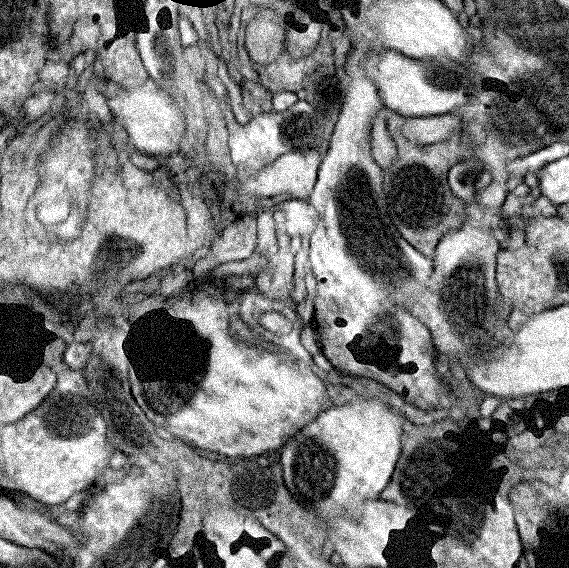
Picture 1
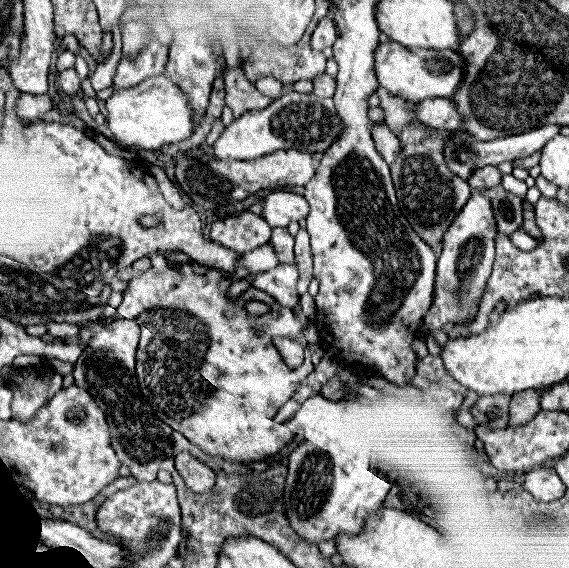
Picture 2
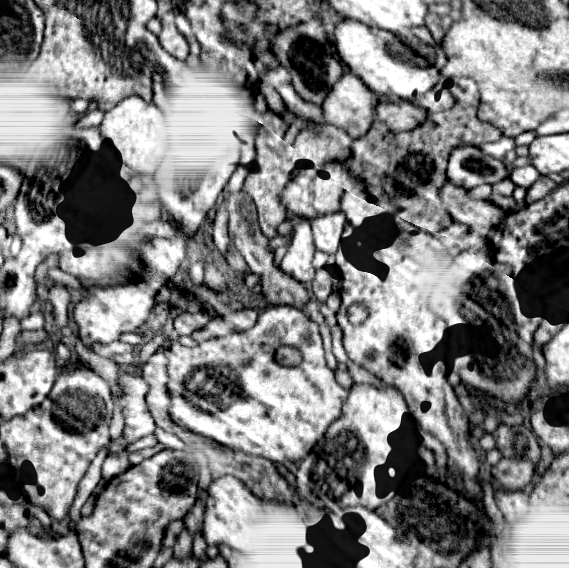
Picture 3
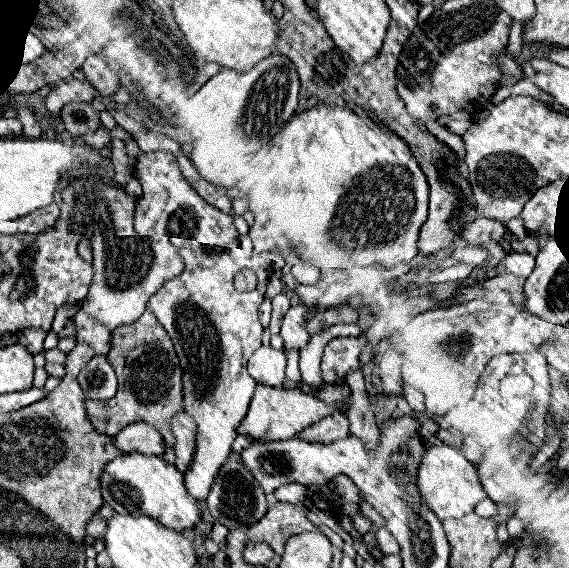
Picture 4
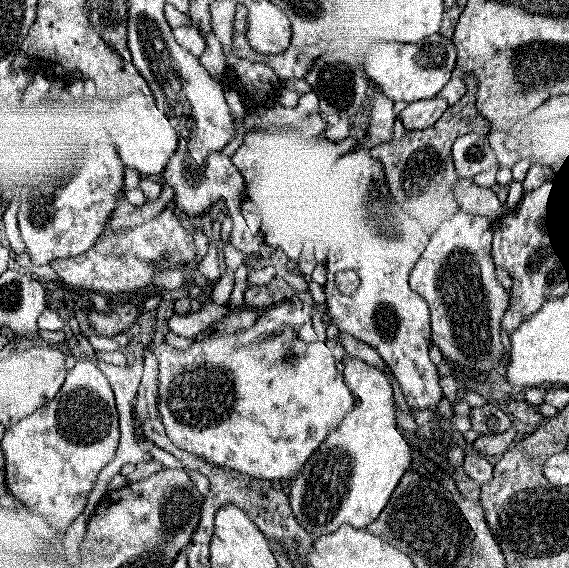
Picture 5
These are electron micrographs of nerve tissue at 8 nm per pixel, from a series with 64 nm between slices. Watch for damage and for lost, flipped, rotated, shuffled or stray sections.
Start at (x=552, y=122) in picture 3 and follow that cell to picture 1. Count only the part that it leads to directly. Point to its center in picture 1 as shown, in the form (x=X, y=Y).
(x=538, y=160)

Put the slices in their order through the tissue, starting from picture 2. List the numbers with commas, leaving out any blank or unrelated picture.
2, 1, 4, 5, 3

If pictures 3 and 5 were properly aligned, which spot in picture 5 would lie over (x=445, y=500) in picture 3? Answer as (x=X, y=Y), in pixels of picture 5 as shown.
(x=434, y=507)

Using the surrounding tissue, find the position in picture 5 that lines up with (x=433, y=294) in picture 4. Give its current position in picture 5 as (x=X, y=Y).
(x=160, y=312)

